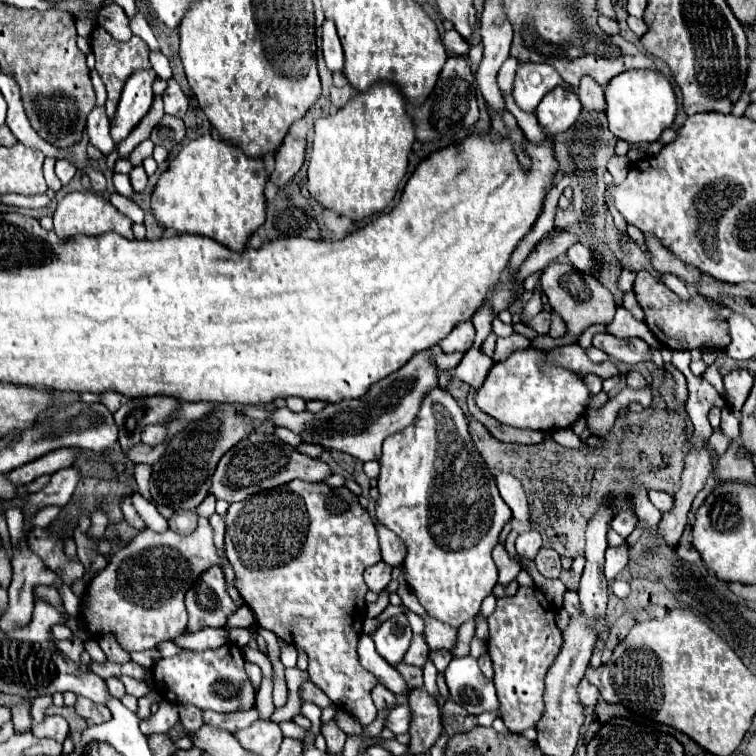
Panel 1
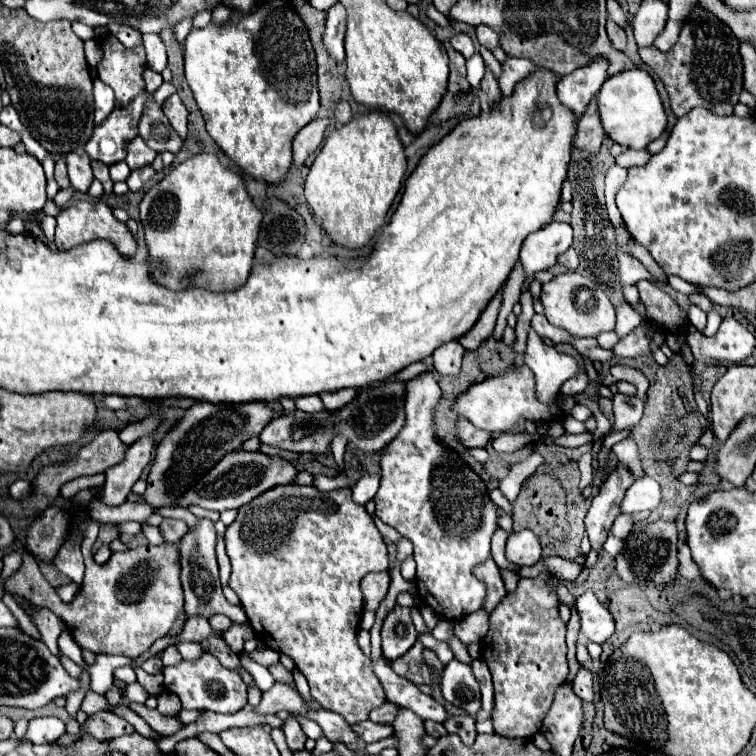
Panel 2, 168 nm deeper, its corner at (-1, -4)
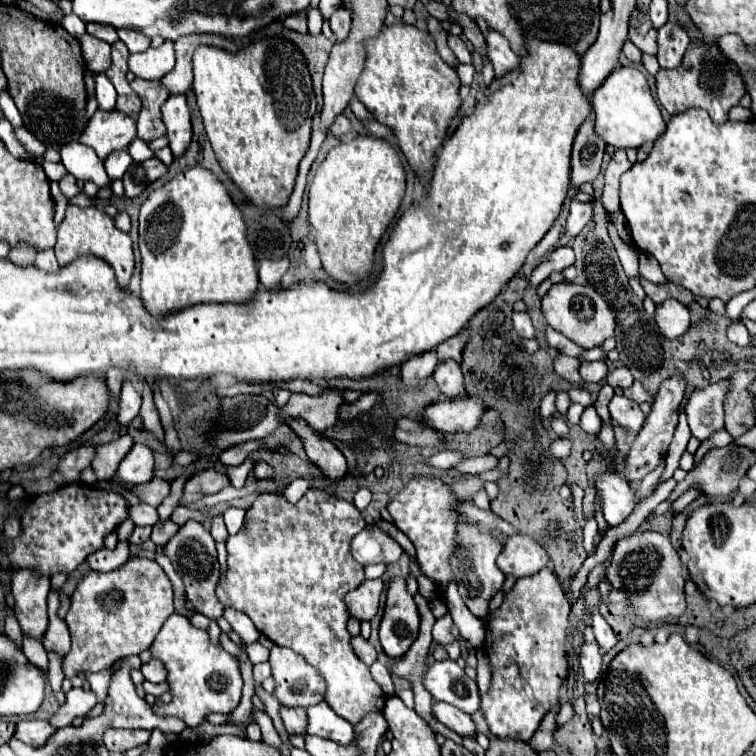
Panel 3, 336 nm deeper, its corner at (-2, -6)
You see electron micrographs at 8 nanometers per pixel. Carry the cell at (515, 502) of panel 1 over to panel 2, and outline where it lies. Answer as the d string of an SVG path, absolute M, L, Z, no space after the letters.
M533 452L533 454L521 462L521 464L511 466L509 474L507 474L505 480L499 484L499 488L503 490L503 494L507 496L509 502L513 502L513 500L517 498L517 494L519 494L523 482L525 482L531 474L534 474L541 464L545 464L545 458L543 458L541 454L537 454L537 452Z

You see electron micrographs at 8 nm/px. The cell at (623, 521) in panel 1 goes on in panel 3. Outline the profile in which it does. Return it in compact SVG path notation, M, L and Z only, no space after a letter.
M732 442L724 448L714 448L706 452L698 468L688 472L686 480L678 482L670 496L674 496L676 500L684 490L698 484L706 496L728 498L738 488L738 482L744 478L752 464L754 454L746 446L738 446Z

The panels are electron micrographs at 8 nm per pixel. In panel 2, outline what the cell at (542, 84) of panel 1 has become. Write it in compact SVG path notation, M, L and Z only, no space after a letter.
M507 56L507 60L501 64L501 76L499 76L499 88L503 96L511 96L515 84L537 70L537 66L531 60Z

